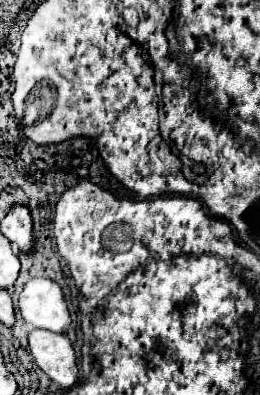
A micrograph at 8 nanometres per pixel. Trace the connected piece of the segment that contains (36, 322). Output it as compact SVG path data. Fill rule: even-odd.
M34 278L24 284L18 298L22 318L32 328L44 328L50 332L66 332L72 324L62 288L50 278Z

